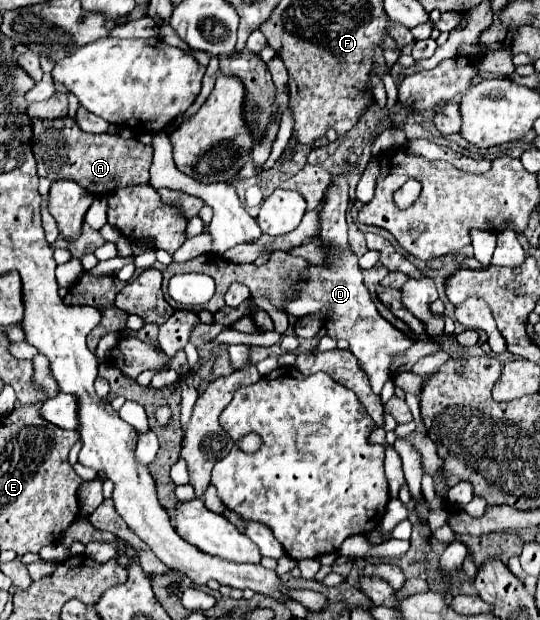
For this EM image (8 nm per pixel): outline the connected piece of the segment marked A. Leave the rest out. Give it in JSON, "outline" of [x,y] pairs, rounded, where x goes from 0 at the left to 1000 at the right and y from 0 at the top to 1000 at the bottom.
{"outline":[[[131,189],[109,192],[57,192],[61,205],[61,250],[72,285],[94,292],[135,289],[150,295],[172,318],[206,318],[213,308],[276,295],[276,269],[283,260],[283,237],[254,224],[228,224],[202,215],[161,215]]]}

